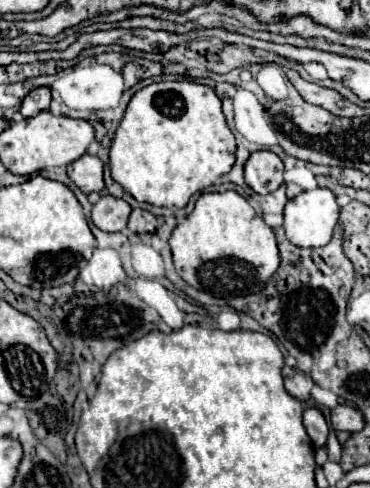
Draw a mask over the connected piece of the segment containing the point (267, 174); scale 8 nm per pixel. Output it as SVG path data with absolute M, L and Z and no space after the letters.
M260 150L250 154L244 166L244 180L256 194L270 194L278 190L284 182L284 164L282 160L268 150Z

